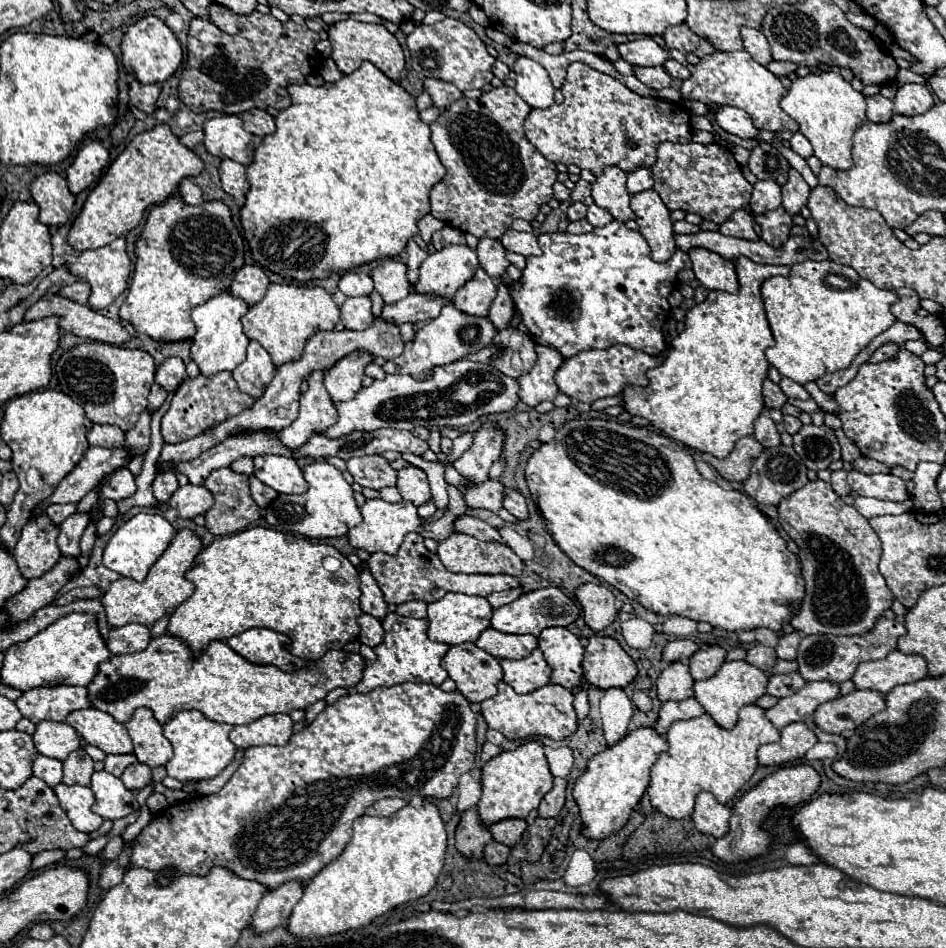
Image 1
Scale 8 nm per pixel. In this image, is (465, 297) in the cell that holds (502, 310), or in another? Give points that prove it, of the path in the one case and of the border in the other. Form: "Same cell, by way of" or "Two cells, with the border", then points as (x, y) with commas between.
Two cells, with the border (487, 317), (490, 304), (492, 304), (492, 300), (494, 300), (497, 294), (498, 282)

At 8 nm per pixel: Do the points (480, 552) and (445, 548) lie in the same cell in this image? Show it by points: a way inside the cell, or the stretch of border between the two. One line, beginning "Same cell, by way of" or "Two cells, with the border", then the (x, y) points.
Same cell, by way of (473, 556), (459, 563), (446, 557)

